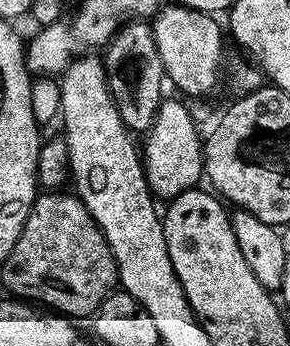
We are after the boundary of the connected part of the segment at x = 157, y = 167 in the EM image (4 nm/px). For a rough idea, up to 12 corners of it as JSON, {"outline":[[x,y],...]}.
{"outline":[[160,100],[141,160],[170,199],[200,184],[204,142],[186,104]]}

